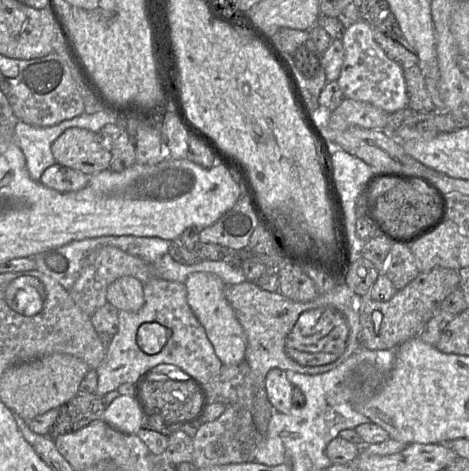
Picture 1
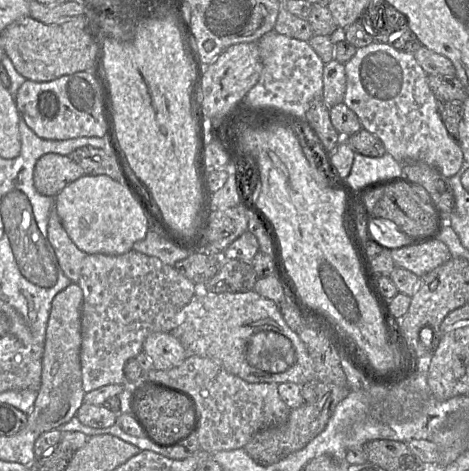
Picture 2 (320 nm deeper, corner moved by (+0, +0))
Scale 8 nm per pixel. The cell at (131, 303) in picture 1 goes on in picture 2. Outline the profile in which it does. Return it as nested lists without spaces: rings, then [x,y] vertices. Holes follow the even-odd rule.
[[[155,332],[147,336],[143,342],[143,352],[159,370],[178,366],[187,358],[187,351],[170,332]]]

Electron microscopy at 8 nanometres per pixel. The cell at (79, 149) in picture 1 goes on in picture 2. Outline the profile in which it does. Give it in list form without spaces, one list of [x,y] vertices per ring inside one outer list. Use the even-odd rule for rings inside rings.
[[[49,153],[36,162],[33,181],[40,194],[55,198],[68,184],[84,174],[70,157]]]

